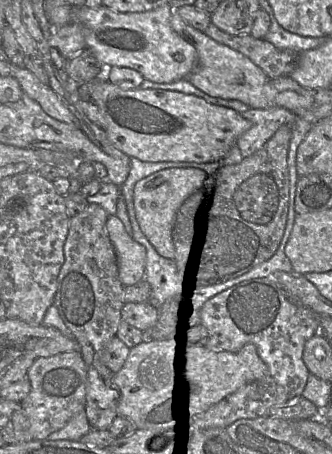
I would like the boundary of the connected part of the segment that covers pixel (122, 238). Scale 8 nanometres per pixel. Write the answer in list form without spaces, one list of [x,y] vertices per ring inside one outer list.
[[[109,215],[106,231],[116,254],[118,278],[123,286],[133,285],[144,279],[146,250],[130,236],[115,215]]]

